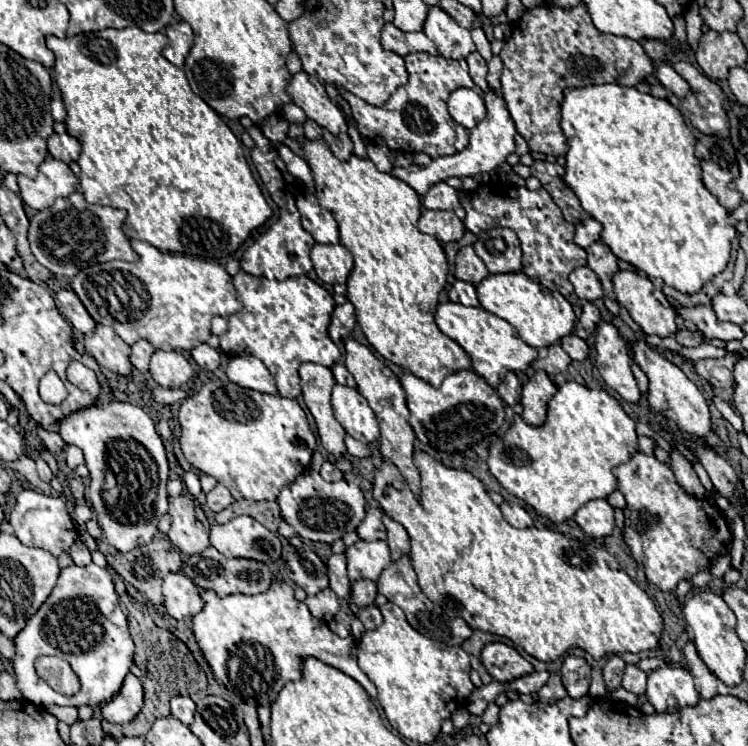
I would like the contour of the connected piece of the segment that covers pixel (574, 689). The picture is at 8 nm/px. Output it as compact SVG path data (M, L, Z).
M566 656L564 664L562 664L562 682L564 682L564 688L566 692L572 696L572 698L582 698L588 694L588 688L590 688L590 664L580 658L580 656Z

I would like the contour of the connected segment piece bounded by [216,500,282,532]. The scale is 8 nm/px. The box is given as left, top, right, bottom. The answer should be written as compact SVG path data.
M236 500L232 502L228 508L224 508L222 512L216 514L216 522L224 524L240 514L252 516L254 520L260 520L260 524L264 524L268 530L276 532L278 524L282 522L280 510L276 502L256 502L256 500Z

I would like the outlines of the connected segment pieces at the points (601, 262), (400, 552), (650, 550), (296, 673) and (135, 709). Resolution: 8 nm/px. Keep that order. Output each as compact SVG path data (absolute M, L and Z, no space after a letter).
M594 242L586 252L588 252L588 268L592 268L600 278L604 296L614 296L612 276L618 272L618 258L604 242Z
M384 516L384 526L388 530L386 542L392 552L392 562L400 560L400 556L404 556L404 554L410 554L410 538L408 538L404 526L396 524L390 516Z
M636 452L628 462L614 470L618 490L626 498L624 540L632 558L644 568L646 578L664 592L674 592L680 580L690 580L696 572L710 570L720 550L732 542L724 512L706 498L688 494L674 478L666 462Z
M274 582L266 592L256 596L232 594L218 598L212 590L200 590L200 596L204 608L192 618L192 632L216 680L244 702L270 706L286 682L302 678L300 662L304 656L314 656L342 670L376 698L376 686L352 658L354 636L336 636L322 620L310 614L304 602L294 598L294 590L286 582Z
M128 674L124 680L124 686L116 694L116 698L110 700L108 704L102 704L100 712L108 722L128 724L140 712L142 698L144 698L144 692L142 692L140 680L134 674Z

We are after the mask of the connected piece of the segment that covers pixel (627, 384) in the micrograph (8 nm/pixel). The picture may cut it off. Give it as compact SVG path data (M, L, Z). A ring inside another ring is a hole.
M600 324L596 330L596 368L604 382L616 390L626 402L638 404L642 394L630 368L626 338L620 336L614 324Z

